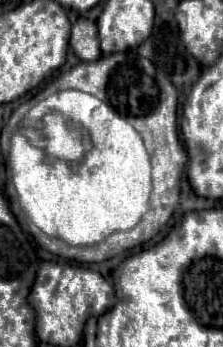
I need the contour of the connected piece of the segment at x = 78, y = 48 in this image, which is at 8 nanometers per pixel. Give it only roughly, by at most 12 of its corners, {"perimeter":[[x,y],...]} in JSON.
{"perimeter":[[78,18],[70,46],[84,62],[98,60],[98,28]]}

